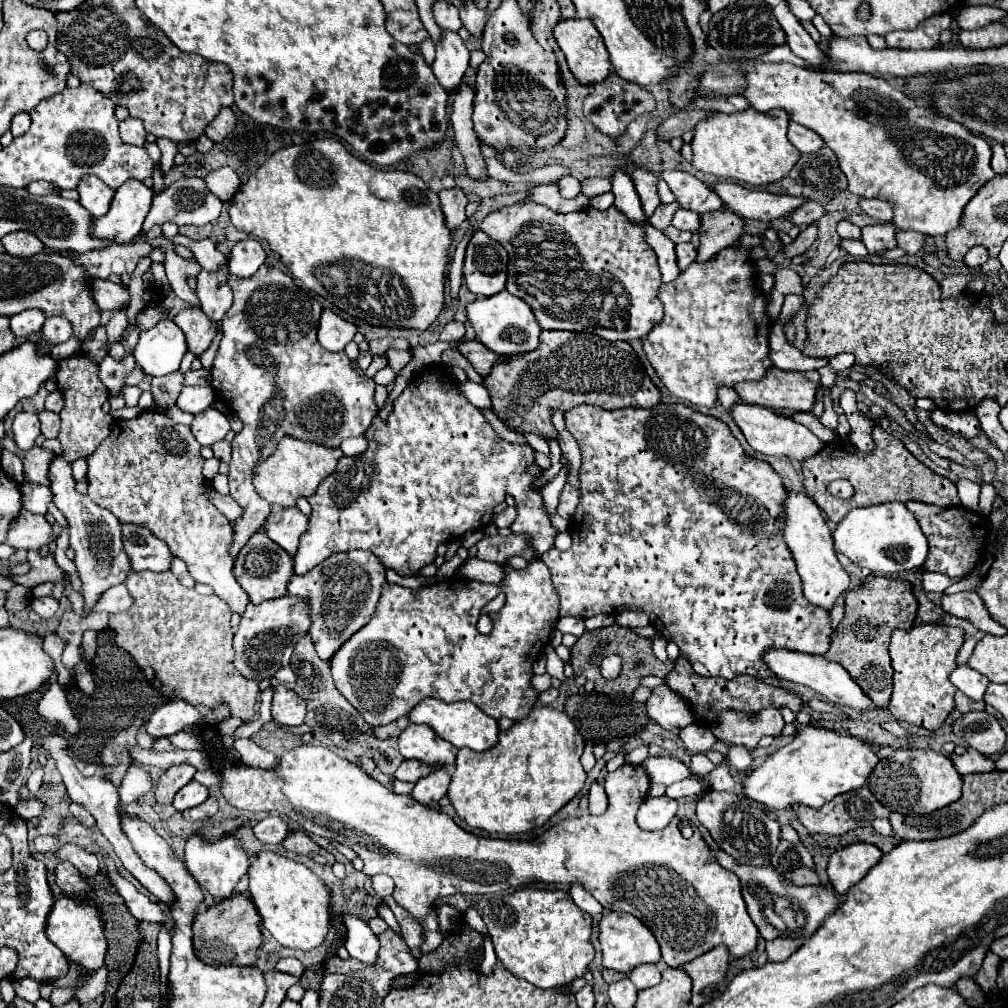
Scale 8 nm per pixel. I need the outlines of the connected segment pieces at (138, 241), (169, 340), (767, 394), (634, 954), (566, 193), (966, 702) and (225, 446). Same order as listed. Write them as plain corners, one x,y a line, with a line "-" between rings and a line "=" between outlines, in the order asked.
136,237
134,241
130,241
130,245
112,245
108,249
90,251
82,255
76,255
76,253
62,253
62,255
68,255
78,265
84,265
90,277
108,277
112,273
116,275
132,273
138,261
142,257
148,257
152,249
154,245
150,245
142,237
=
160,321
148,331
140,333
140,339
132,351
136,365
150,377
174,373
186,347
186,337
174,321
=
770,367
762,381
736,383
734,391
744,403
750,403
750,405
762,405
768,409
784,409
784,411
794,409
794,413
802,413
802,411
812,411
818,387
820,387
818,371
800,373
800,371
782,371
782,369
=
604,913
598,923
598,941
602,947
602,965
606,969
614,969
620,973
628,973
630,969
642,963
658,963
662,957
658,953
658,941
650,933
650,929
628,913
=
566,175
566,177
562,177
562,179
558,179
558,191
560,191
560,195
562,197
566,197
566,199
570,199
570,197
576,197
578,195
578,191
580,191
580,181
576,179
576,177
572,177
572,175
=
956,691
956,709
964,715
970,711
984,711
984,701
970,701
970,697
966,697
964,693
=
218,441
212,445
212,451
214,451
214,457
228,463
230,461
230,443
228,441

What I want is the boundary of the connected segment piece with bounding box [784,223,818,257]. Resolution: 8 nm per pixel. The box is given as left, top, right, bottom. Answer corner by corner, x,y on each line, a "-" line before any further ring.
814,223
814,225
808,225
790,245
786,245
786,255
788,257
794,257
794,255
802,255
802,253
806,253
810,247
812,247
812,243
816,241
816,237
818,237
818,223

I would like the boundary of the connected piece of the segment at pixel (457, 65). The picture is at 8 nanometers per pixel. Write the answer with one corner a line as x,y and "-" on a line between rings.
444,31
442,43
436,47
436,59
432,63
432,71
448,93
458,89
462,75
468,69
468,59
470,51
466,49
460,35
454,31

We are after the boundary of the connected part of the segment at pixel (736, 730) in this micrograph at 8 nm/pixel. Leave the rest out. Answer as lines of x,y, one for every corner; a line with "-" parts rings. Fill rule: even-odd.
774,707
762,711
754,717
746,717
736,711
724,711
720,719
722,719
722,723
718,723
718,727
712,729
716,739
726,741
726,743
736,743
736,745
740,743
750,749
756,749
758,741
764,735
778,737
784,729
782,713

